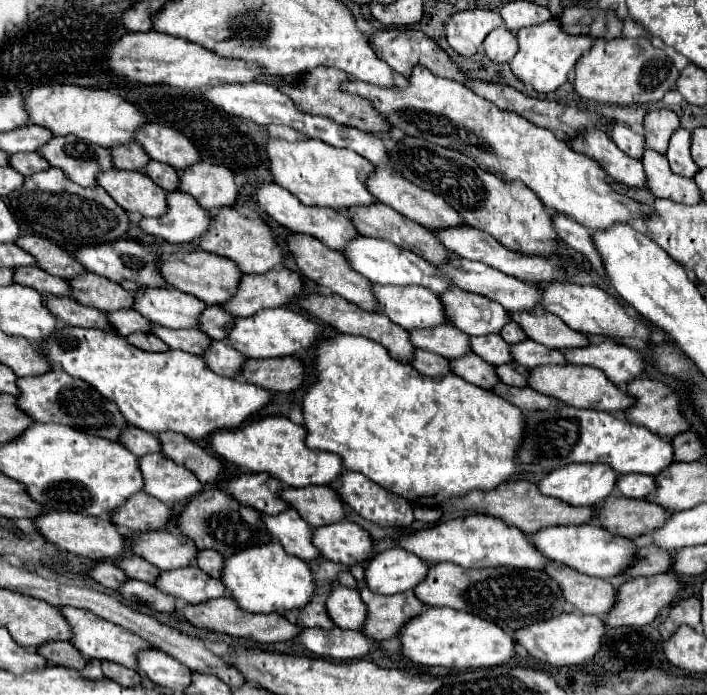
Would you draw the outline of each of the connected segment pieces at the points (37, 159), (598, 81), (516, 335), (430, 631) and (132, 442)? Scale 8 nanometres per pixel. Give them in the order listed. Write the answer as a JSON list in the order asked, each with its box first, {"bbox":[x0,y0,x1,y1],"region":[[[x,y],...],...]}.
[{"bbox":[9,153,51,177],"region":[[[17,153],[17,155],[11,155],[9,165],[13,169],[17,169],[25,177],[31,177],[31,173],[39,173],[39,171],[45,171],[45,169],[51,167],[45,161],[45,157],[41,157],[37,153]]]},{"bbox":[575,37,679,105],"region":[[[619,37],[595,39],[589,53],[585,53],[575,67],[575,91],[597,103],[615,105],[641,105],[659,103],[663,95],[675,89],[679,69],[667,57],[665,49],[655,47],[647,37]]]},{"bbox":[499,321,527,345],"region":[[[509,321],[507,325],[505,325],[505,329],[501,329],[501,333],[499,333],[507,343],[511,343],[511,345],[515,345],[517,341],[525,341],[527,337],[525,337],[525,331],[515,323],[515,321]]]},{"bbox":[399,607,517,669],"region":[[[429,607],[419,617],[413,617],[399,635],[403,645],[403,655],[413,663],[421,665],[439,665],[449,669],[489,669],[507,665],[515,655],[517,643],[509,633],[505,633],[499,625],[485,621],[481,617],[473,617],[471,613],[457,613],[455,609]]]},{"bbox":[121,425,161,457],"region":[[[133,425],[123,431],[121,443],[127,445],[129,449],[133,449],[133,453],[137,457],[143,457],[145,453],[161,453],[161,445],[157,445],[157,435],[141,431]]]}]

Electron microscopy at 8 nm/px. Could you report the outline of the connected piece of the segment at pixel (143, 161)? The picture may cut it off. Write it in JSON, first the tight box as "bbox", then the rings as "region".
{"bbox":[111,143,151,171],"region":[[[137,143],[111,147],[111,151],[113,151],[113,163],[117,165],[117,169],[145,171],[145,165],[151,161],[151,157],[145,153],[145,149],[141,149],[141,145],[137,145]]]}

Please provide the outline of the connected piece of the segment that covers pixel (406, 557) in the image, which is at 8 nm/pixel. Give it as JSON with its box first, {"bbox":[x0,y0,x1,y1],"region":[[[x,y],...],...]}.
{"bbox":[365,547,429,595],"region":[[[395,547],[371,559],[369,567],[365,569],[365,581],[373,593],[395,595],[415,589],[417,581],[425,577],[425,569],[429,569],[427,561],[421,561],[421,557]]]}

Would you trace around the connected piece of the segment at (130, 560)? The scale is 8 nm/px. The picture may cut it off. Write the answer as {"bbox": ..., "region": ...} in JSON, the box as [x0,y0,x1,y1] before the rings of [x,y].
{"bbox":[117,555,161,583],"region":[[[137,555],[121,559],[117,565],[127,573],[129,579],[139,579],[139,581],[153,583],[161,575],[161,571],[155,565],[149,565],[143,557],[137,557]]]}

